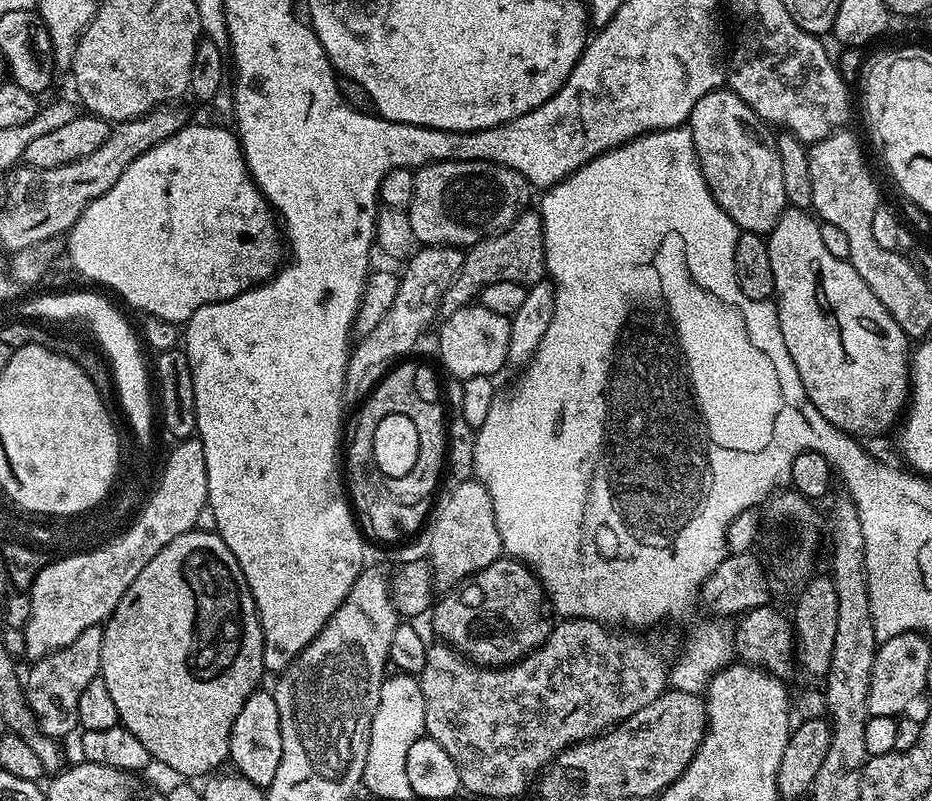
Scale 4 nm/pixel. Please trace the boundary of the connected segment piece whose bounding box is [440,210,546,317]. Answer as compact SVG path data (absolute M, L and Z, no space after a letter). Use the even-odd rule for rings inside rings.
M521 211L520 217L504 231L488 236L467 249L462 270L442 298L440 316L449 316L460 308L469 307L479 297L480 292L494 282L514 282L531 286L541 283L545 276L544 223L539 211Z

